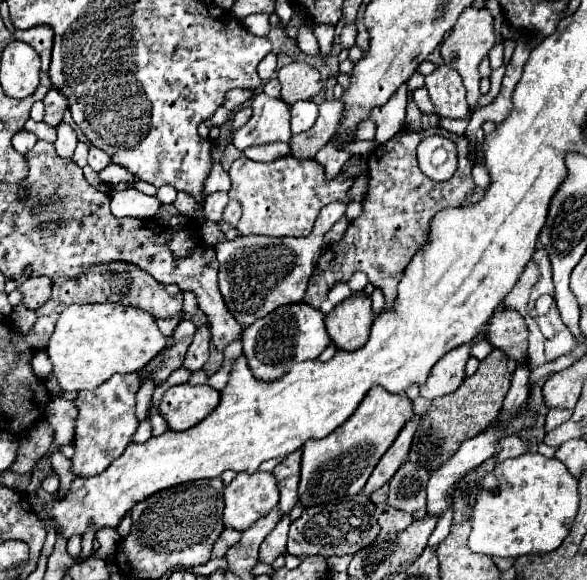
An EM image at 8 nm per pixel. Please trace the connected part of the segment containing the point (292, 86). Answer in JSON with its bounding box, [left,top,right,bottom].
[277,62,323,104]

